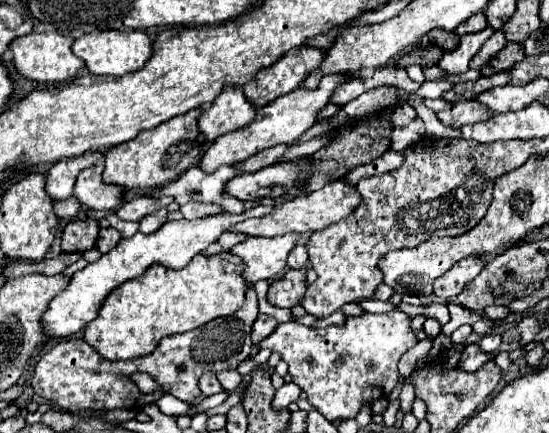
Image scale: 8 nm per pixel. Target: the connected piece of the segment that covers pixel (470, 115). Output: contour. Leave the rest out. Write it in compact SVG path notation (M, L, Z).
M460 100L446 106L436 116L444 126L462 128L464 124L476 124L480 120L488 120L492 112L488 112L486 108L480 108L480 104L476 104L474 100Z

